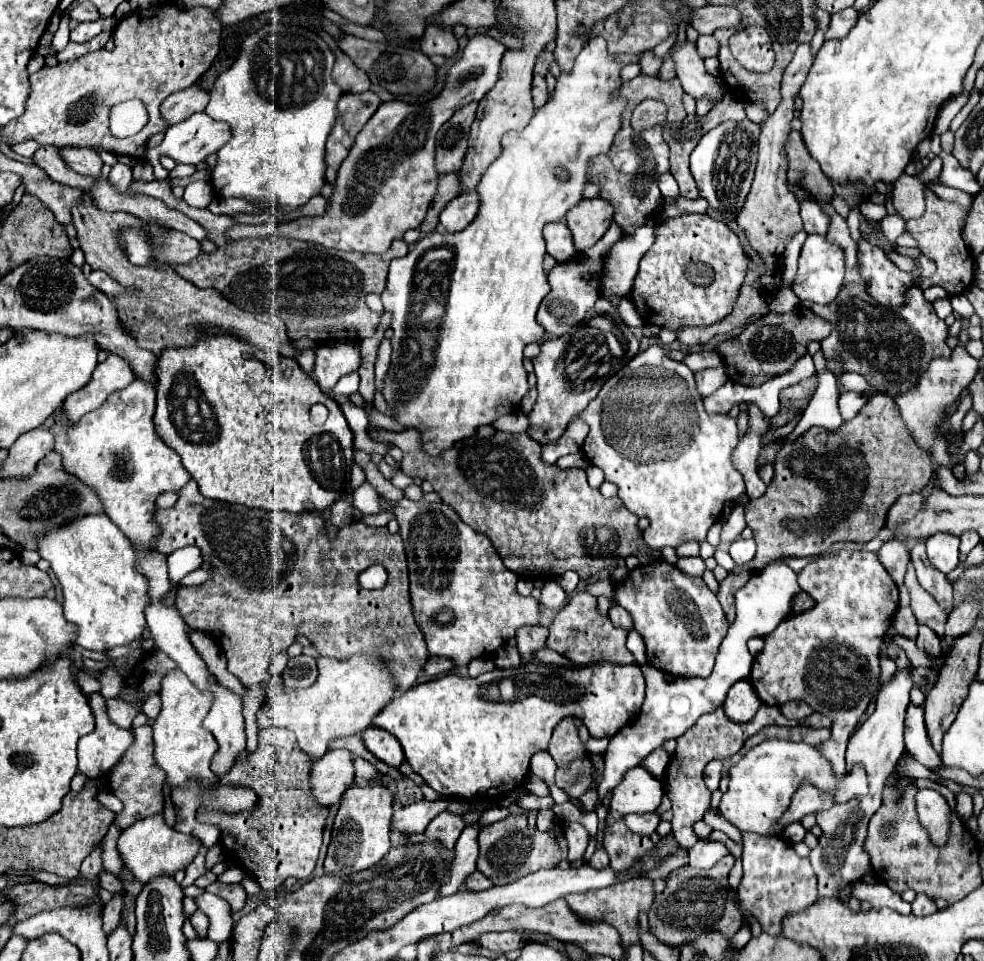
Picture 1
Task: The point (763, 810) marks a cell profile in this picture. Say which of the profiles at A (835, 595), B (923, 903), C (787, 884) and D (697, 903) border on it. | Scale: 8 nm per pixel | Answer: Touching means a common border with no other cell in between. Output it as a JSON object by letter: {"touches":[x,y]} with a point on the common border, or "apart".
{"A":{"touches":[830,763]},"B":"apart","C":{"touches":[756,833]},"D":"apart"}

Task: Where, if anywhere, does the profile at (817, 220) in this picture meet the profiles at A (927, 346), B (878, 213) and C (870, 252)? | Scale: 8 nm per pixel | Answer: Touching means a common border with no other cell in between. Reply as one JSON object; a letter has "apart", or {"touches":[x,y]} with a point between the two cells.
{"A":{"touches":[828,218]},"B":"apart","C":"apart"}

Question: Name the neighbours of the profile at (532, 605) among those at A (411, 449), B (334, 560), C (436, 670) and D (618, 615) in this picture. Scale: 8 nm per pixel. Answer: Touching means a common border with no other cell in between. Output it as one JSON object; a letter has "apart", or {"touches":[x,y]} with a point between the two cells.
{"A":{"touches":[481,534]},"B":{"touches":[410,595]},"C":{"touches":[446,657]},"D":"apart"}

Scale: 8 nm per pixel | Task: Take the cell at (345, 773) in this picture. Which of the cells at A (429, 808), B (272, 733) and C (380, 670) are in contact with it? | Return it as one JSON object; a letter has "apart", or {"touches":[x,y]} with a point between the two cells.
{"A":"apart","B":{"touches":[309,785]},"C":{"touches":[321,757]}}

